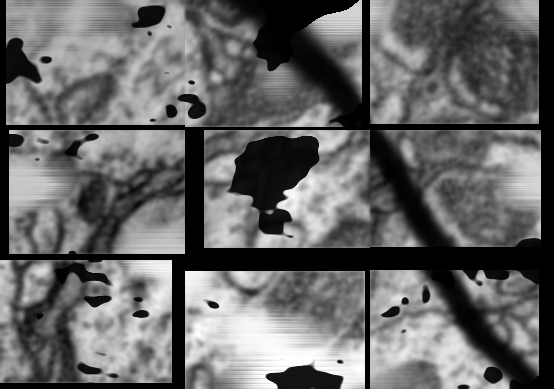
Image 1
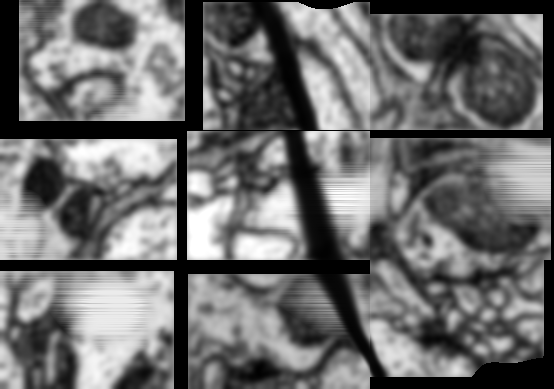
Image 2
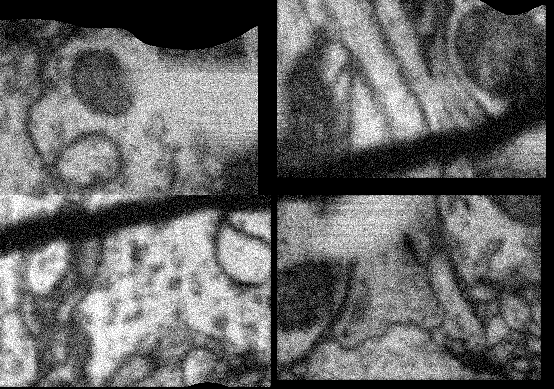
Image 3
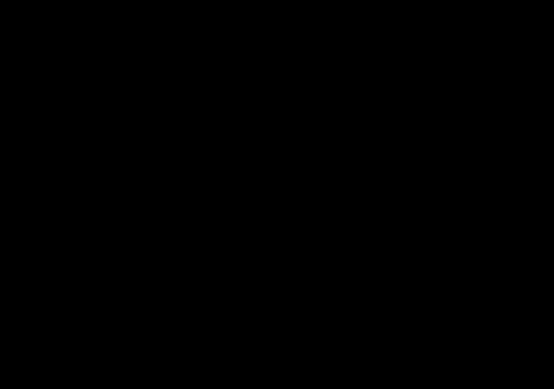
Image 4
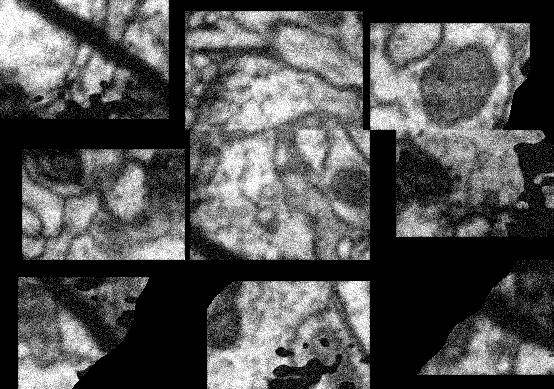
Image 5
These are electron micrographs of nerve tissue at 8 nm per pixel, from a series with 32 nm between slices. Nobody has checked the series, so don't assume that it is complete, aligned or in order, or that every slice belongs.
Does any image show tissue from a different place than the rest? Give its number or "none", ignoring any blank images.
none

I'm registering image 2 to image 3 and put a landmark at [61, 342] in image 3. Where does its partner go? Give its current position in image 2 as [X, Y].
[52, 362]

